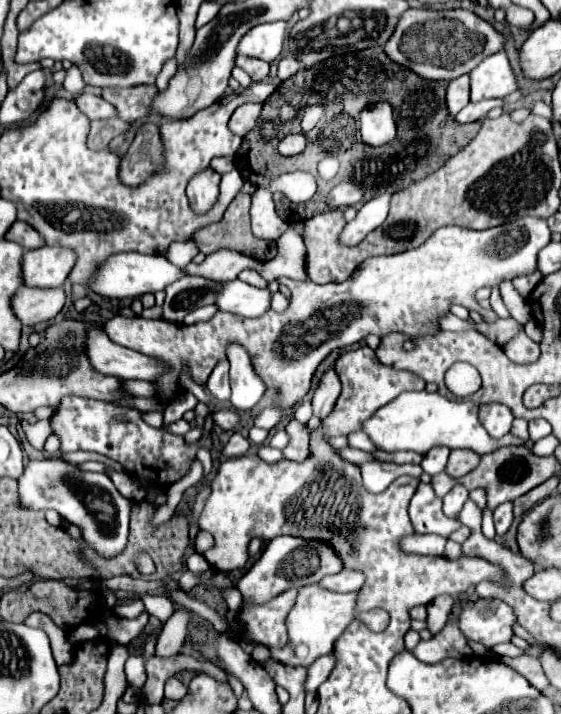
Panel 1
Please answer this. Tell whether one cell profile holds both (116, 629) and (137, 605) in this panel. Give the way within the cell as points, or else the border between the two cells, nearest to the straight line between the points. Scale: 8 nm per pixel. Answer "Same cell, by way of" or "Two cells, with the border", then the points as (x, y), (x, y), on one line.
Two cells, with the border (111, 612), (114, 613), (116, 616), (134, 619), (137, 618), (145, 610)

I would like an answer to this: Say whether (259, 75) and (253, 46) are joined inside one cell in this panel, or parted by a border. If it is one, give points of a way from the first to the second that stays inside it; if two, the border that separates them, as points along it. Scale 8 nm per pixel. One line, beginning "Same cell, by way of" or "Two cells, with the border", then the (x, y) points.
Two cells, with the border (238, 55), (246, 55), (249, 57), (262, 59), (263, 61), (268, 61), (270, 63)

